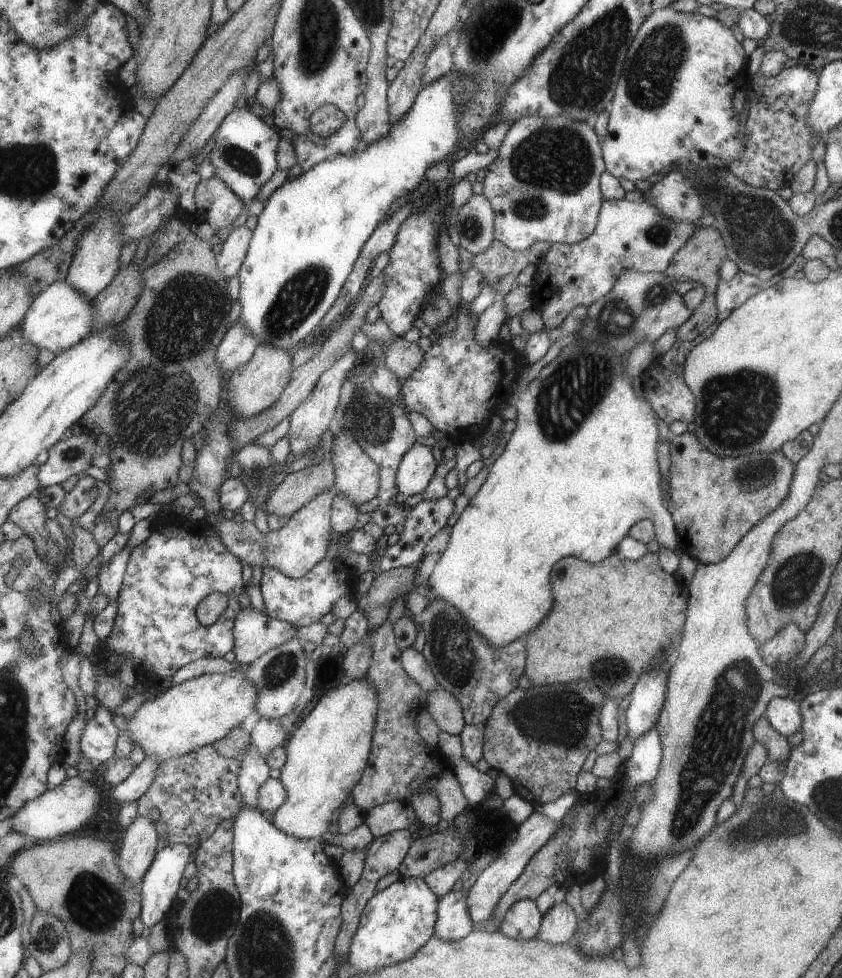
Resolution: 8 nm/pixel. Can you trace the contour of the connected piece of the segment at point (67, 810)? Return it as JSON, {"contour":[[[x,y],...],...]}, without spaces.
{"contour":[[[79,776],[69,777],[63,784],[50,788],[34,801],[27,802],[15,816],[12,816],[12,830],[31,836],[31,838],[37,838],[40,842],[51,841],[58,836],[79,830],[83,824],[87,824],[97,814],[99,804],[101,804],[99,788],[89,782]]]}

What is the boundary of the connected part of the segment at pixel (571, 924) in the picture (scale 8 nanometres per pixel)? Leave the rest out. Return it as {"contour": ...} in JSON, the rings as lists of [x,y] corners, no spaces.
{"contour":[[[563,902],[553,904],[542,915],[541,928],[534,938],[554,944],[567,943],[574,936],[578,921],[571,907]]]}

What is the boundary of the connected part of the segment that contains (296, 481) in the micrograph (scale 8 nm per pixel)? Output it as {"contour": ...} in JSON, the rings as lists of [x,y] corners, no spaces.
{"contour":[[[329,455],[321,462],[291,472],[278,481],[267,500],[266,514],[287,516],[287,519],[323,490],[334,490],[335,474]]]}

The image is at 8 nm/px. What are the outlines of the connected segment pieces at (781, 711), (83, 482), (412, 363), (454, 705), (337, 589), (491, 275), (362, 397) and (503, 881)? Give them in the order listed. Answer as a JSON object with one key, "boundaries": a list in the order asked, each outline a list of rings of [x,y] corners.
{"boundaries":[[[[774,697],[766,705],[766,712],[763,716],[784,737],[800,730],[802,723],[798,703],[787,697]]],[[[91,475],[81,477],[77,486],[71,492],[65,494],[61,506],[62,514],[69,519],[83,516],[99,498],[97,484],[99,484],[99,481]]],[[[402,336],[395,337],[385,352],[385,366],[400,381],[406,379],[423,360],[423,352],[417,343],[405,341]]],[[[441,686],[424,694],[422,706],[431,714],[437,728],[447,734],[458,735],[465,726],[459,702]]],[[[330,549],[327,550],[323,560],[319,560],[315,566],[311,567],[311,570],[296,579],[285,576],[273,568],[263,568],[259,582],[263,608],[265,608],[263,614],[272,619],[289,622],[296,628],[307,626],[319,621],[323,614],[330,612],[331,606],[341,596],[353,595],[358,580],[359,575],[349,565],[341,564],[337,552],[333,554]]],[[[493,239],[483,252],[472,256],[471,268],[477,268],[486,276],[486,282],[494,285],[503,276],[517,276],[527,264],[537,265],[549,246],[548,242],[541,241],[529,249],[512,251]]],[[[363,389],[361,394],[351,398],[341,414],[341,424],[351,432],[351,439],[359,442],[363,451],[378,464],[378,493],[380,504],[387,504],[398,498],[398,487],[395,486],[395,470],[399,460],[411,448],[415,434],[407,420],[405,406],[399,402],[391,402],[373,389]]],[[[533,812],[521,823],[518,824],[518,830],[515,833],[515,840],[511,842],[511,846],[507,848],[507,852],[501,854],[495,862],[486,866],[481,873],[478,874],[474,884],[470,886],[465,898],[467,912],[471,922],[475,925],[489,920],[489,916],[493,914],[493,908],[497,904],[501,894],[509,888],[509,885],[515,880],[533,853],[549,840],[549,837],[558,829],[558,822],[545,818],[543,814]]]]}

